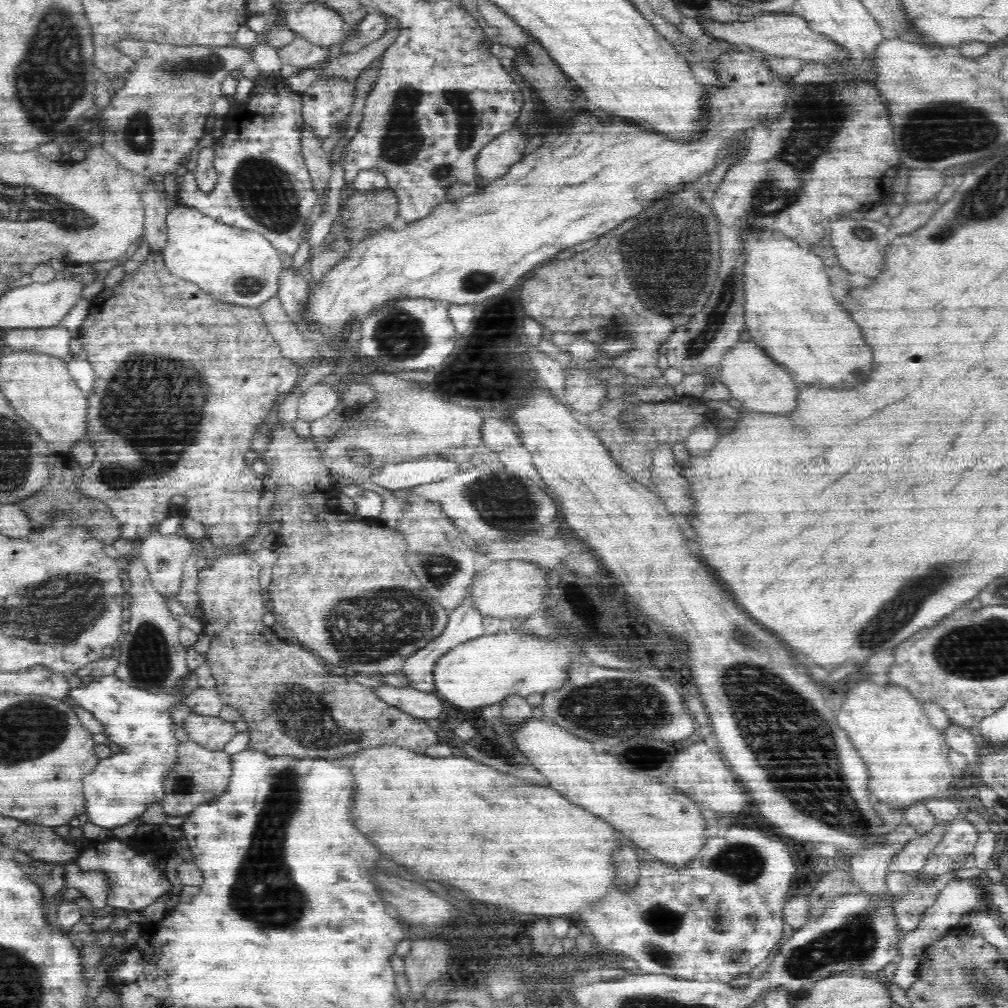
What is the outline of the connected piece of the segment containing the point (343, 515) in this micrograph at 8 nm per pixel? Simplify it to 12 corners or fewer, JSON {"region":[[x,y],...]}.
{"region":[[311,438],[261,454],[280,522],[272,612],[381,677],[449,615],[406,535],[334,503]]}

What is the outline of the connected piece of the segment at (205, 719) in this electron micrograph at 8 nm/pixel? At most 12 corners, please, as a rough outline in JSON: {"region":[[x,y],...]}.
{"region":[[190,713],[181,727],[188,740],[220,750],[236,734],[230,722]]}

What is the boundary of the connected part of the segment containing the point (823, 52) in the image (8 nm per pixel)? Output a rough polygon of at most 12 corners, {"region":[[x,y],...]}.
{"region":[[799,13],[694,20],[703,35],[831,68],[843,58]]}

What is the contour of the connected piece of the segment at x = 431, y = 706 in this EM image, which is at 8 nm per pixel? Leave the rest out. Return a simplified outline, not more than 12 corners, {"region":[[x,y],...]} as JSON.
{"region":[[379,687],[380,699],[438,722],[446,701],[438,692]]}

